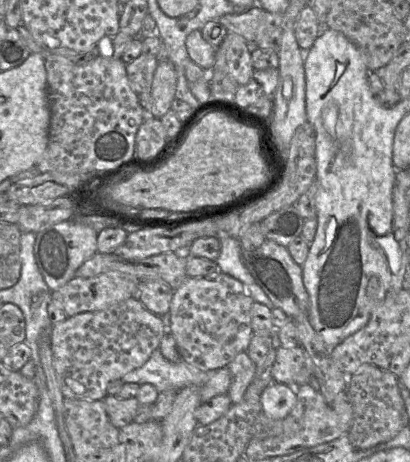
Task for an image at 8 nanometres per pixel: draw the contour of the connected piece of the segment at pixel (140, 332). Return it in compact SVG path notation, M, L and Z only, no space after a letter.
M131 297L104 310L68 317L52 326L53 366L64 398L103 400L108 385L143 366L159 348L166 333L164 317L151 313L138 297Z

